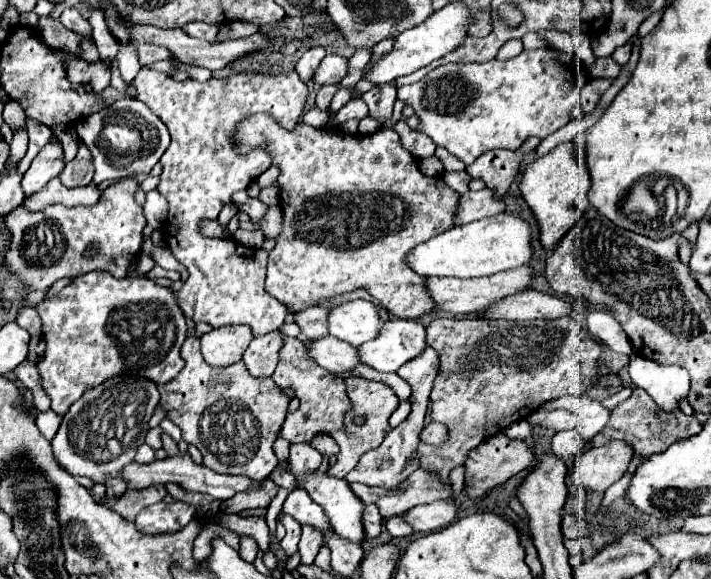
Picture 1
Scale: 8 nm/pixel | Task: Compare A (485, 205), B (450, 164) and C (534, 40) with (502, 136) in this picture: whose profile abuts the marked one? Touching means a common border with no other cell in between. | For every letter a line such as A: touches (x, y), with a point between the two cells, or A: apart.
A: apart
B: touches (452, 154)
C: touches (537, 48)

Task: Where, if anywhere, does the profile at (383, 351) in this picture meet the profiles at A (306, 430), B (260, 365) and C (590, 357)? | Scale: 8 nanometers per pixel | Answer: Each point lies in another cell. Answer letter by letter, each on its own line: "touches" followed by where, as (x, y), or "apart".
A: apart
B: apart
C: touches (425, 334)

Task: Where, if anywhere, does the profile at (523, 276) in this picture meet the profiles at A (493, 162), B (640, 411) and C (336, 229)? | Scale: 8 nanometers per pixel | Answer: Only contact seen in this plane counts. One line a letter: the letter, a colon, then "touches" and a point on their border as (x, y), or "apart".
A: apart
B: apart
C: touches (427, 295)

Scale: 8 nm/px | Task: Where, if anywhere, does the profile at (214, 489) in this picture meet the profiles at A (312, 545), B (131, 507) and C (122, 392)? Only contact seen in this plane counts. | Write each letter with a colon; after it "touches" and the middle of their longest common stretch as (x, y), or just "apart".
A: apart
B: touches (147, 487)
C: touches (120, 470)

